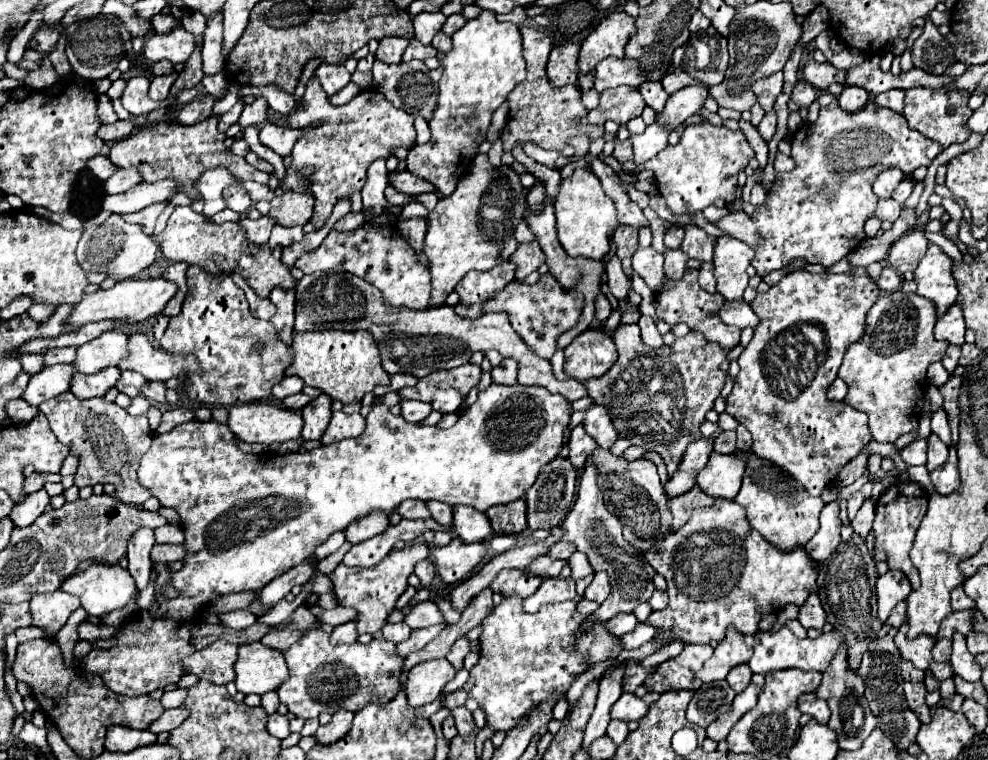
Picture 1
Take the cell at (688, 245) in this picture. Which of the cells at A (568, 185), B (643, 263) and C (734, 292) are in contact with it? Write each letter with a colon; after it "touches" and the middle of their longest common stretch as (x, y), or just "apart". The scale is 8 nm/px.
A: apart
B: apart
C: touches (713, 249)

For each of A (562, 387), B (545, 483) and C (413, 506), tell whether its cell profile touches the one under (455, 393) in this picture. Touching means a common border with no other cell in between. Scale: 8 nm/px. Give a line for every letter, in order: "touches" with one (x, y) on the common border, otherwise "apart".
A: touches (442, 370)
B: apart
C: apart

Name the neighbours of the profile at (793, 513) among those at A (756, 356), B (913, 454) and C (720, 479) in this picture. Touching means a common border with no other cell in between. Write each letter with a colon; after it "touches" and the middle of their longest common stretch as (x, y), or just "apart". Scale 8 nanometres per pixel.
A: touches (786, 472)
B: apart
C: touches (742, 475)

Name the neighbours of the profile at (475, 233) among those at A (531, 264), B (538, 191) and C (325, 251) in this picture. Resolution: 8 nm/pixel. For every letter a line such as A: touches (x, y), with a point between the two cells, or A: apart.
A: touches (514, 251)
B: touches (526, 201)
C: touches (431, 286)

